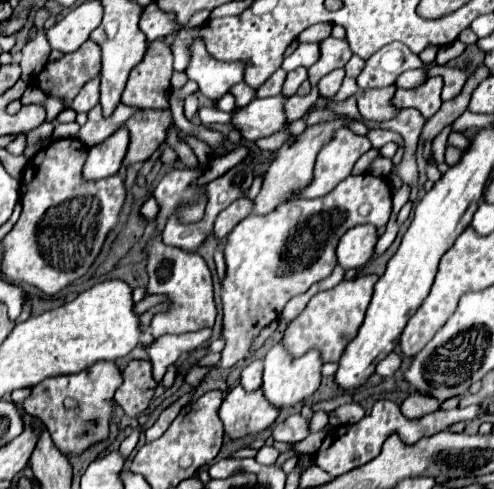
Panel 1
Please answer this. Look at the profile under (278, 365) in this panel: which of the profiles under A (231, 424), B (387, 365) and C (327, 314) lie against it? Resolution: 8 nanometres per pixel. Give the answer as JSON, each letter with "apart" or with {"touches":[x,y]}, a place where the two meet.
{"A":{"touches":[268,401]},"B":"apart","C":{"touches":[300,355]}}

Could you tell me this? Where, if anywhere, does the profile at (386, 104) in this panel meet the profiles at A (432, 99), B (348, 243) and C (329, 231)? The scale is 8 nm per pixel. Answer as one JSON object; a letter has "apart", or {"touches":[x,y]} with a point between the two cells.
{"A":{"touches":[394,101]},"B":"apart","C":"apart"}

